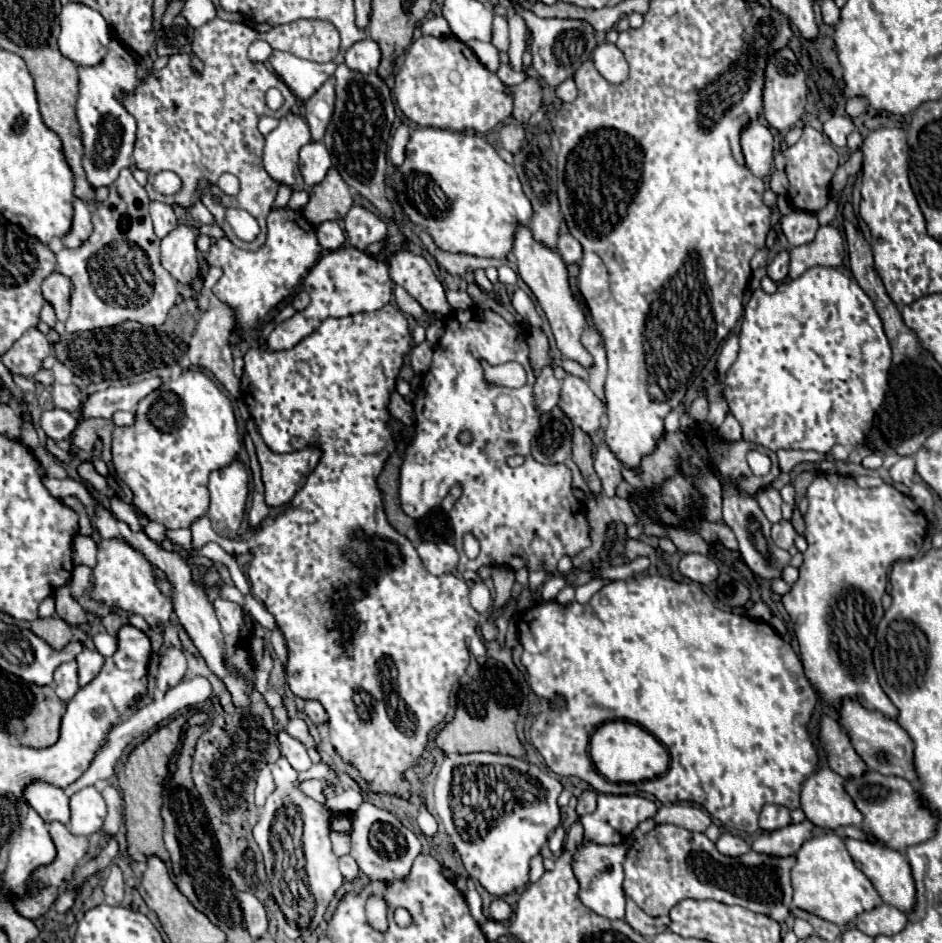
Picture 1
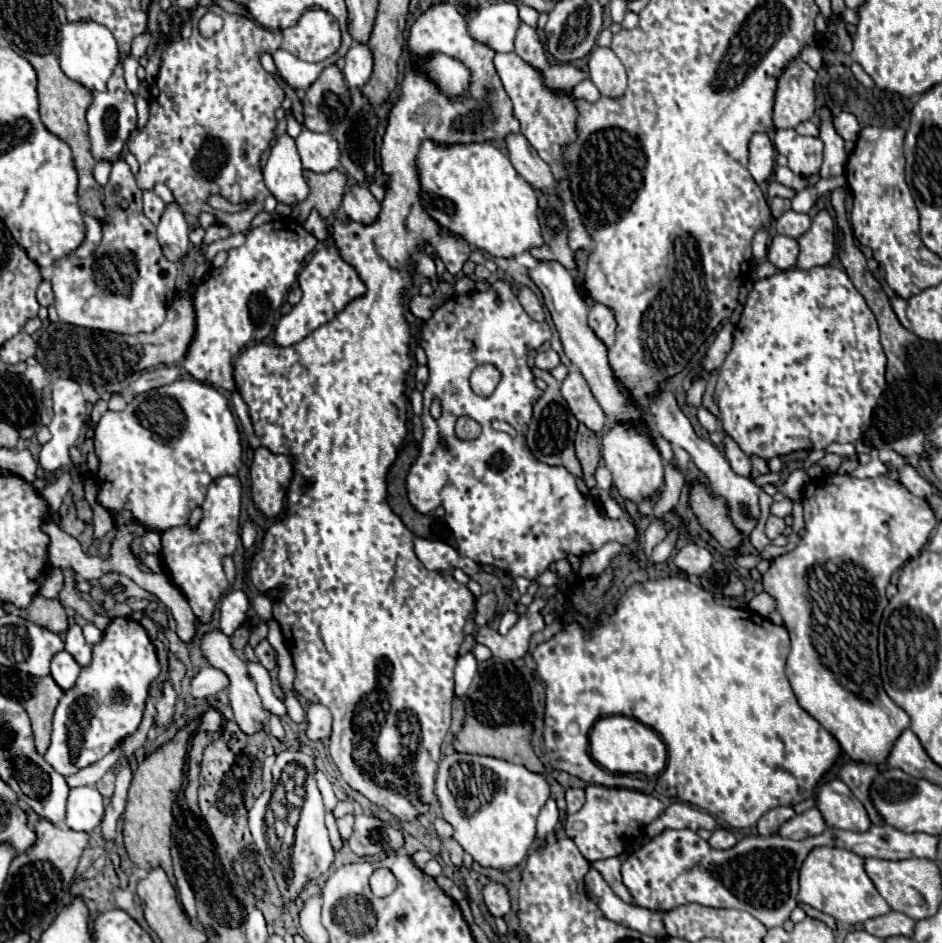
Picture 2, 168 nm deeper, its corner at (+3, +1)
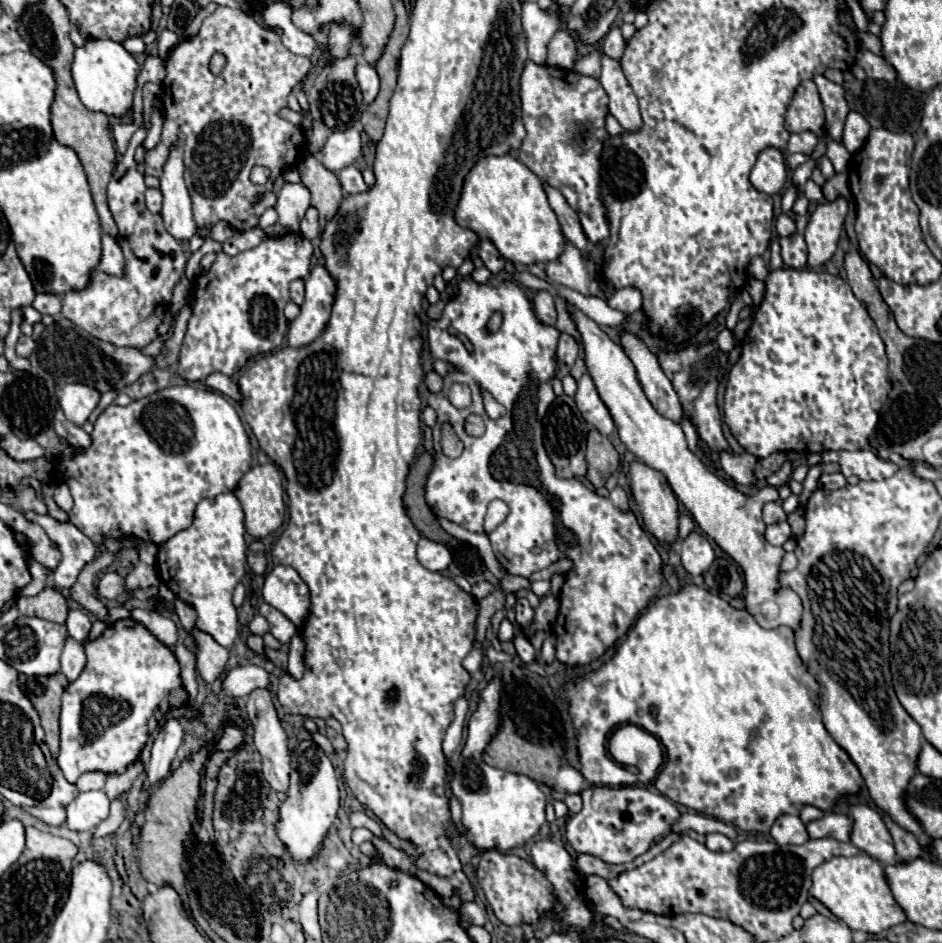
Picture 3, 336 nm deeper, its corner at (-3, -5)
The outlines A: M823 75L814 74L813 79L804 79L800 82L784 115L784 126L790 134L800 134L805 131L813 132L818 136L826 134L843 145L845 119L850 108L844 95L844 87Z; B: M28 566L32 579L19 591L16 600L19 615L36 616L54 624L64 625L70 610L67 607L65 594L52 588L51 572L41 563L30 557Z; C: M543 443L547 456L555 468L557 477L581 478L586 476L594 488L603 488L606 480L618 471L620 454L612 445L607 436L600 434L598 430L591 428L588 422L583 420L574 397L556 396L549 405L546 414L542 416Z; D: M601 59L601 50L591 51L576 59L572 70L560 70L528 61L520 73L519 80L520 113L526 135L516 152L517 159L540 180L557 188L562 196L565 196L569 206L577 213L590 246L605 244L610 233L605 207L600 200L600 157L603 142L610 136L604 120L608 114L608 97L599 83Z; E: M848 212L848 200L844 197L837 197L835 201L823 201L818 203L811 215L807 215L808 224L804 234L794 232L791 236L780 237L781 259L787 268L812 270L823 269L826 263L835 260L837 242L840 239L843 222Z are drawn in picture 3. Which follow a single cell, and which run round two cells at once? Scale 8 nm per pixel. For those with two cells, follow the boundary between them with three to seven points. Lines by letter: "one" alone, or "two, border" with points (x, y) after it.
A: two, border (812, 79), (823, 106), (825, 133)
B: two, border (49, 584), (36, 594), (19, 596)
C: two, border (591, 428), (586, 433), (585, 438), (586, 475)
D: two, border (571, 70), (585, 75), (598, 79)
E: two, border (804, 234), (803, 239), (807, 249), (808, 267)

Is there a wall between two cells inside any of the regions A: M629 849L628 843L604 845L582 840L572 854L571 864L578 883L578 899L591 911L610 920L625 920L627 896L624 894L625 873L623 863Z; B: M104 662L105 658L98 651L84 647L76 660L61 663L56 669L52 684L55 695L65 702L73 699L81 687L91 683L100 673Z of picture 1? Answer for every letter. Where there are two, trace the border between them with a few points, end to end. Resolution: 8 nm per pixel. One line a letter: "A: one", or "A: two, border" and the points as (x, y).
A: one
B: two, border (75, 660), (77, 674), (80, 687)

